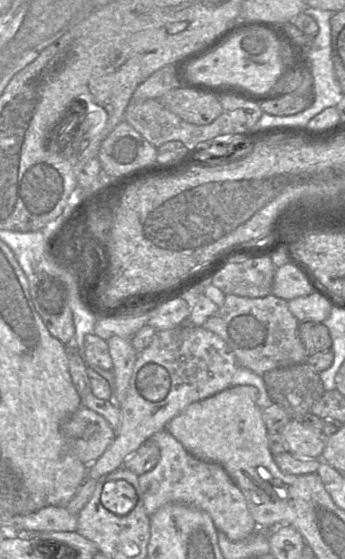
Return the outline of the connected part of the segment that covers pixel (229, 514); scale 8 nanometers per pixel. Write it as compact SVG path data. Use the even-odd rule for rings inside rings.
M166 429L155 433L150 441L160 450L159 462L152 470L138 476L143 505L149 517L168 503L182 503L207 512L217 531L223 532L231 541L246 539L258 529L243 493L220 465L194 457Z

